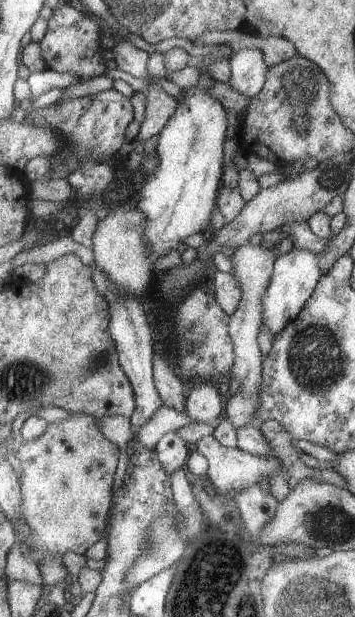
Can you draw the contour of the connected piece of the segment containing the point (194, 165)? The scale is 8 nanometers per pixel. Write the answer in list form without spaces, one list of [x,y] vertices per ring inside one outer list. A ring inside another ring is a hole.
[[[220,45],[212,55],[208,57],[192,56],[190,65],[195,65],[196,69],[202,71],[202,79],[196,87],[184,90],[178,97],[178,109],[176,113],[166,123],[166,127],[160,132],[155,147],[158,155],[158,167],[151,171],[146,177],[136,201],[137,208],[146,213],[148,225],[146,225],[146,243],[150,247],[150,257],[152,257],[152,267],[156,259],[162,258],[176,251],[178,245],[184,244],[184,239],[202,234],[204,229],[210,225],[210,215],[216,209],[218,195],[221,194],[222,175],[225,173],[225,147],[226,147],[226,129],[228,129],[228,113],[221,101],[218,101],[214,95],[210,95],[210,87],[214,87],[213,65],[224,59],[232,59],[236,51],[230,45]]]

